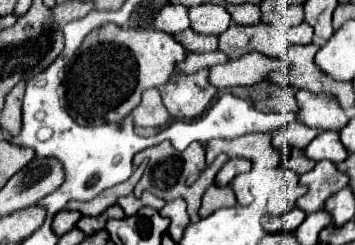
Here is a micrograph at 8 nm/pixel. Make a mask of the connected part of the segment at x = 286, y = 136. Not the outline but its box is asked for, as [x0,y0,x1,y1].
[275,121,317,149]

